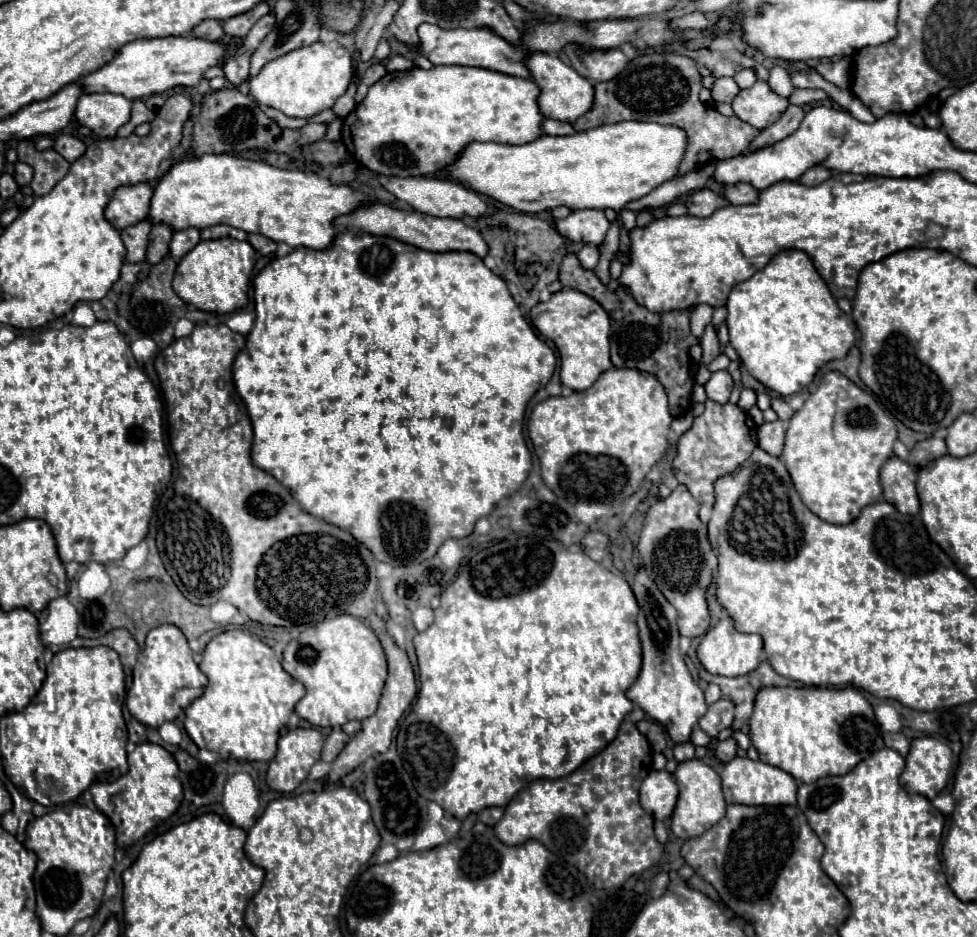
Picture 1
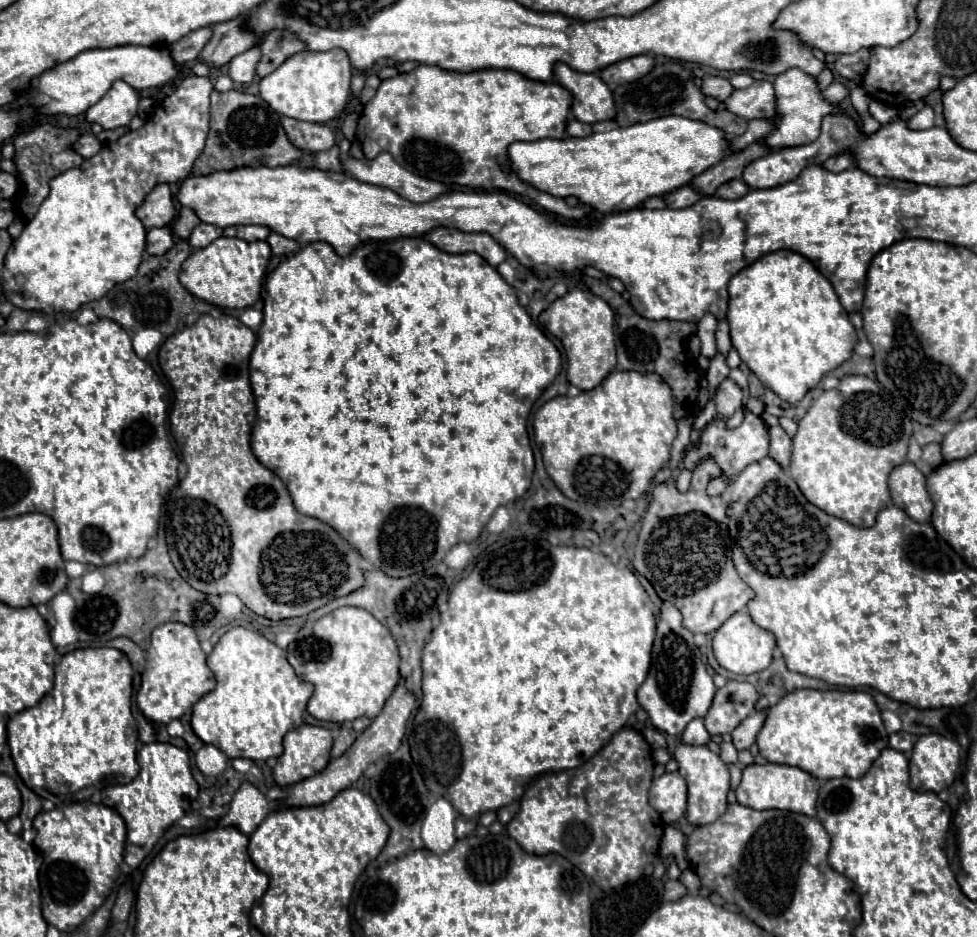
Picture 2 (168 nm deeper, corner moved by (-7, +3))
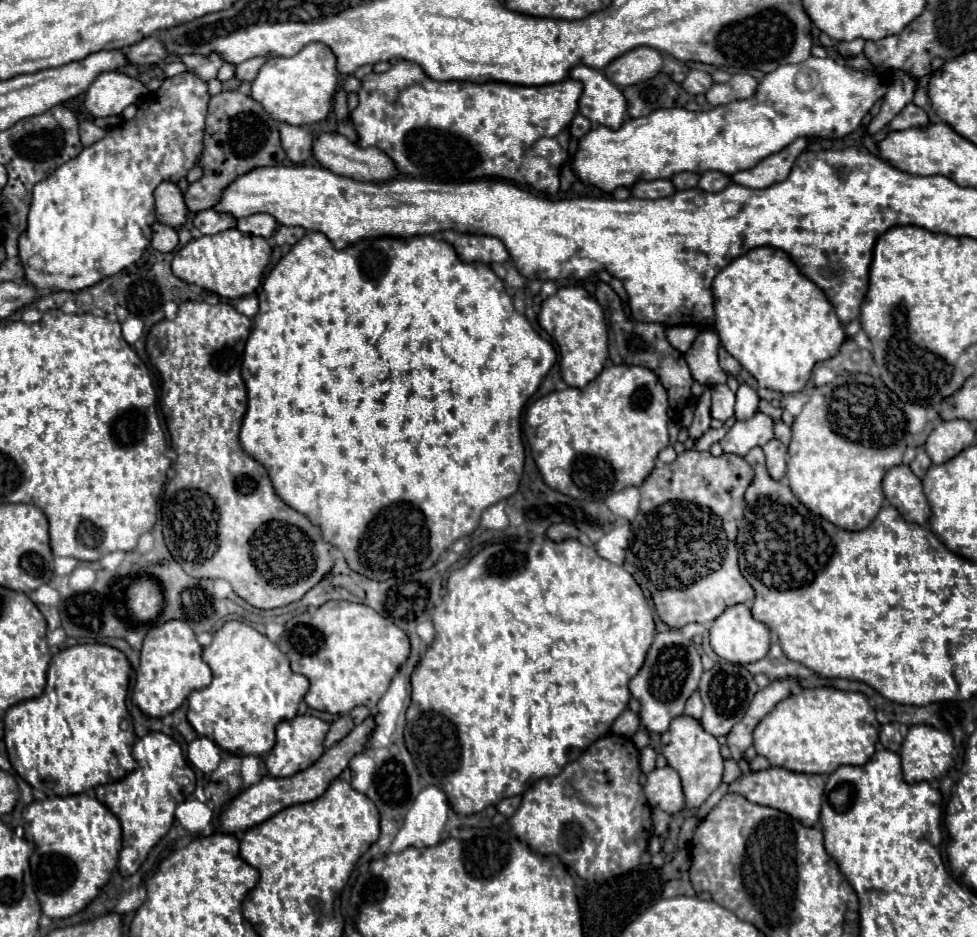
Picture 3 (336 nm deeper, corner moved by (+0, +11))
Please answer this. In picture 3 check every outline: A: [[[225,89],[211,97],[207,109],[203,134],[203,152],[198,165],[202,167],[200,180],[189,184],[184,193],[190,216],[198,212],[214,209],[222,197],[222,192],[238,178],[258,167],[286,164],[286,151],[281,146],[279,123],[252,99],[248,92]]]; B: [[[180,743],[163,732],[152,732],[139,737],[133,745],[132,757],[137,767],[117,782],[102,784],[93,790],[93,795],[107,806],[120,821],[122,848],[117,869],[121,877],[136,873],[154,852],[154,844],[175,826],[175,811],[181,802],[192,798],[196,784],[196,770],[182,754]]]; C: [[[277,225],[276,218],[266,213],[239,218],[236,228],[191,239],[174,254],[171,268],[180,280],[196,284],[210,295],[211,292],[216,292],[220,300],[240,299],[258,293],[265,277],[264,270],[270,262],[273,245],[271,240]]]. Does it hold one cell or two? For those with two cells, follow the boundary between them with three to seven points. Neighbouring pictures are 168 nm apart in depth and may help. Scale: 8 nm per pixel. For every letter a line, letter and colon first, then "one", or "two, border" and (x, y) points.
A: one
B: one
C: two, border (236, 229), (245, 233), (266, 237), (270, 240)

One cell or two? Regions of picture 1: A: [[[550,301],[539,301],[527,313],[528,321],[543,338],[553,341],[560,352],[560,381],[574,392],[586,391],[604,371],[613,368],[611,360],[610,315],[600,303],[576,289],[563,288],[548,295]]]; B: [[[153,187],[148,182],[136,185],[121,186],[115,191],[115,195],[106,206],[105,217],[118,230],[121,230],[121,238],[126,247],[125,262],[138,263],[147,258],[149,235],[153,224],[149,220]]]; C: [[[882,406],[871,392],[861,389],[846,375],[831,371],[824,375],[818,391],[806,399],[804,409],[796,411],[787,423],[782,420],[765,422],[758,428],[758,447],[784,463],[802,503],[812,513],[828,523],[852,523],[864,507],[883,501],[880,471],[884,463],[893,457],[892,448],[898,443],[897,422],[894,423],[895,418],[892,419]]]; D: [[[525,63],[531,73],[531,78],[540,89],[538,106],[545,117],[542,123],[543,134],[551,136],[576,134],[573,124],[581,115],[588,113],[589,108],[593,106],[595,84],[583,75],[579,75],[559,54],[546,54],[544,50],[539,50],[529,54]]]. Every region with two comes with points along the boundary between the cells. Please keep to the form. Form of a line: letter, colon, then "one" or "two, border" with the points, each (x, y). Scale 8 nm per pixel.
A: one
B: two, border (148, 220), (141, 220), (120, 229)
C: two, border (786, 423), (784, 442), (779, 457)
D: two, border (545, 119), (555, 118), (572, 124)

